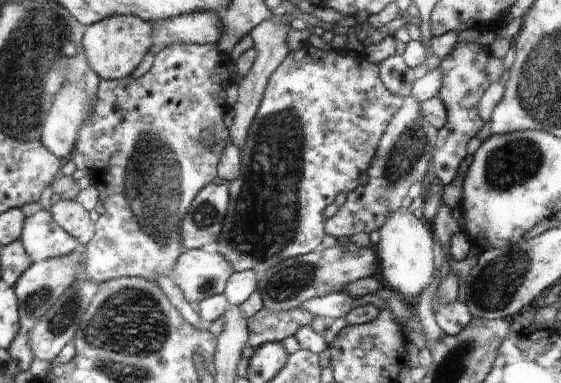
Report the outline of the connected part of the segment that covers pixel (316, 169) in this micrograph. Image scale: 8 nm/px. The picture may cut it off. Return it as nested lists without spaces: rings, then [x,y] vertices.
[[[301,45],[300,49],[289,52],[281,65],[269,76],[261,105],[257,110],[257,115],[253,117],[251,127],[249,127],[245,147],[241,149],[244,152],[242,173],[235,182],[229,184],[228,190],[233,191],[233,203],[228,205],[227,218],[224,221],[220,237],[216,241],[216,251],[228,260],[232,265],[233,272],[251,270],[261,275],[267,273],[273,266],[285,259],[315,252],[315,249],[321,245],[321,241],[326,235],[326,233],[323,233],[323,223],[325,223],[323,209],[335,201],[337,193],[349,194],[364,182],[364,176],[368,173],[372,162],[375,161],[380,139],[383,137],[385,130],[388,129],[393,115],[404,105],[405,99],[401,95],[390,92],[384,86],[383,77],[380,75],[380,64],[368,61],[365,53],[349,55],[344,50],[320,50],[319,48],[315,49],[314,46],[311,47],[311,45]]]

